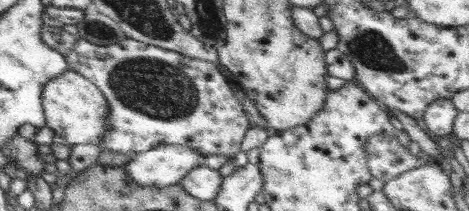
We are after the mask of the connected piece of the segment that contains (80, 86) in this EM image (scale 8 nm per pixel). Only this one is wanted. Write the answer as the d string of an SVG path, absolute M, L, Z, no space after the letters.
M71 68L59 78L51 80L43 92L43 106L47 112L47 128L53 136L61 136L67 146L75 144L95 144L101 146L111 132L111 106L103 92L81 74Z

